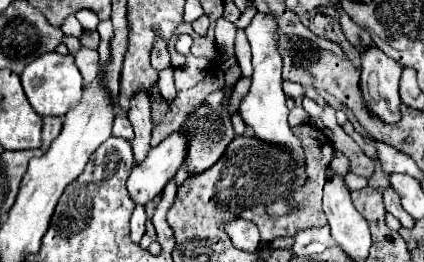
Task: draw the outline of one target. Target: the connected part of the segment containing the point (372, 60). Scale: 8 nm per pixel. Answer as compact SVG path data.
M366 48L362 52L362 76L360 88L364 104L380 116L384 122L400 120L400 96L398 82L402 74L402 64L390 60L380 48Z

